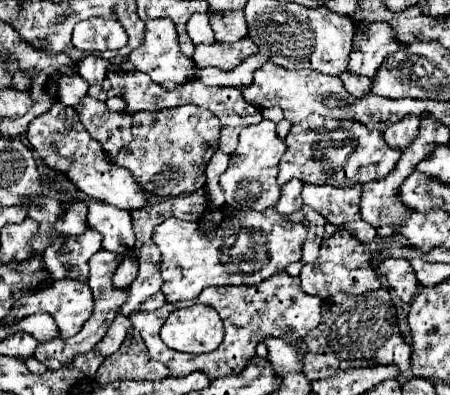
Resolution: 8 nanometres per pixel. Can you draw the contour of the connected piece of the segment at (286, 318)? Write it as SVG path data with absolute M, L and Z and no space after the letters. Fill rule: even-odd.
M279 273L259 285L253 285L253 287L249 287L249 285L207 287L207 289L203 289L203 295L199 295L191 303L183 303L183 301L165 303L157 311L139 311L139 313L131 315L129 319L133 323L133 329L137 329L141 339L145 341L151 359L163 363L173 377L189 375L193 371L203 371L209 375L209 379L217 379L217 377L229 375L231 371L241 371L249 363L249 359L255 355L255 345L259 341L263 341L263 337L267 337L267 335L285 335L287 331L293 331L293 337L297 337L297 339L305 337L307 331L315 329L321 321L321 299L315 295L303 293L299 277L293 277L289 273ZM195 303L211 305L219 313L223 327L225 327L225 339L223 339L221 347L217 347L211 353L193 355L193 353L173 351L161 341L159 329L167 321L169 313L173 313L175 309L181 309L181 307L195 305Z

